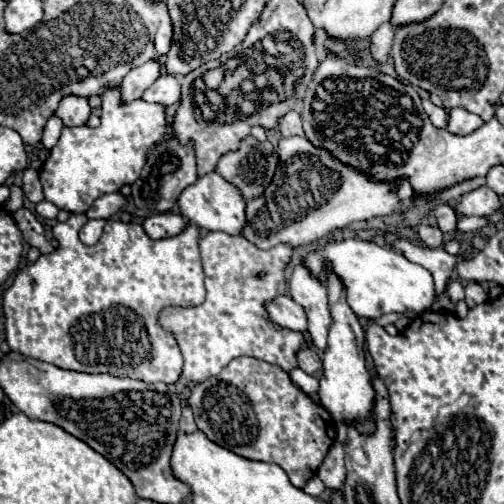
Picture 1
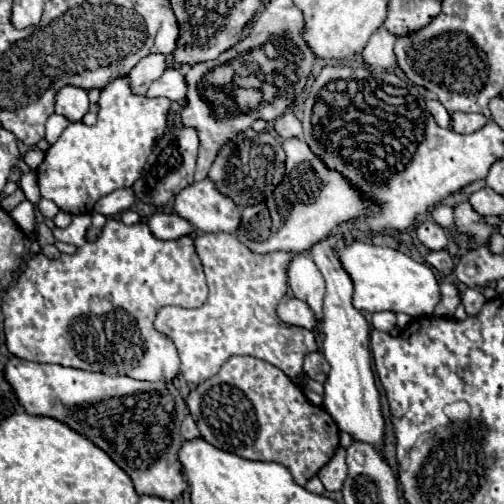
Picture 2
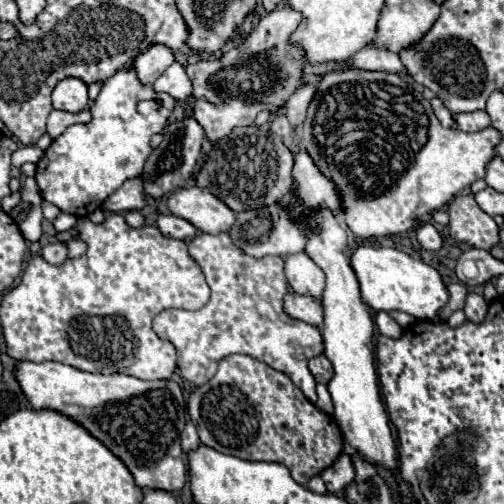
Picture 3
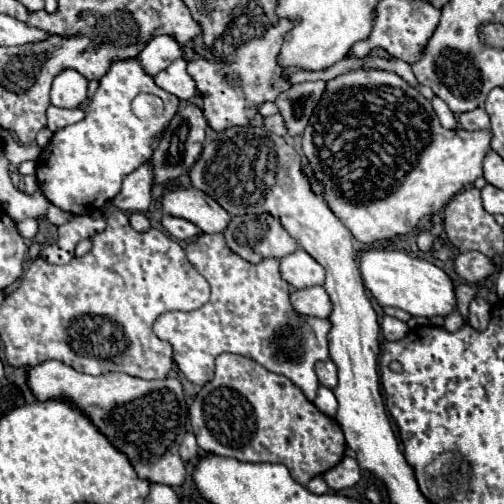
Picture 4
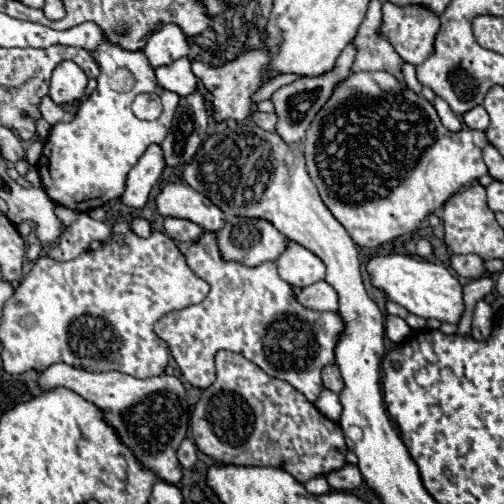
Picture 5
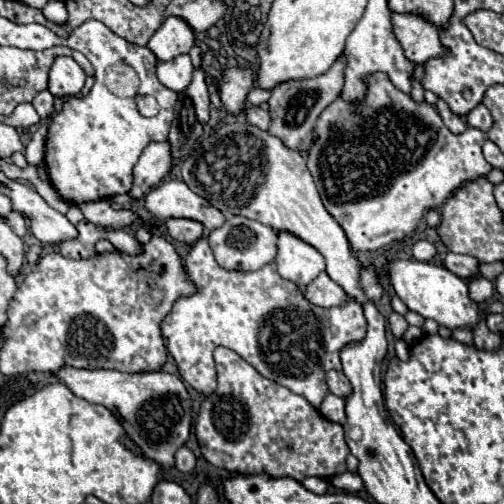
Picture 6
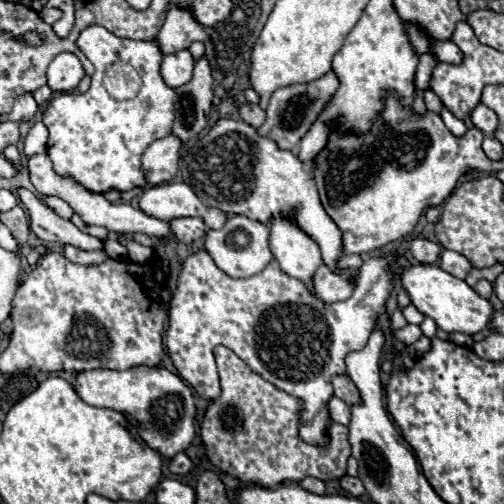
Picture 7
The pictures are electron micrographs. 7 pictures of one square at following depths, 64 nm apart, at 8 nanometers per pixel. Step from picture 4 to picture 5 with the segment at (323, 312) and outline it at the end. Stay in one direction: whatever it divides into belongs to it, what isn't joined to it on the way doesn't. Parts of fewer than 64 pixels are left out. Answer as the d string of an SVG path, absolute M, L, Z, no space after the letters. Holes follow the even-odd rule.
M324 280L302 288L296 294L296 300L304 308L312 308L316 312L336 312L338 310L338 296Z

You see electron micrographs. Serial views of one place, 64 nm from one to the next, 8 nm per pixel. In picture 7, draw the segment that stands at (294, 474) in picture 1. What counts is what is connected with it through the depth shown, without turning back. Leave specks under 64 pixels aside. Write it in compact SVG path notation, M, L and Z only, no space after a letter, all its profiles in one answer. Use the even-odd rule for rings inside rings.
M218 346L214 350L222 394L212 400L200 424L200 438L206 446L208 460L226 474L276 488L282 482L300 482L308 476L320 480L338 480L346 474L346 460L350 456L348 428L330 424L326 428L328 444L308 444L300 438L302 400L288 396L288 392L256 376L230 348Z

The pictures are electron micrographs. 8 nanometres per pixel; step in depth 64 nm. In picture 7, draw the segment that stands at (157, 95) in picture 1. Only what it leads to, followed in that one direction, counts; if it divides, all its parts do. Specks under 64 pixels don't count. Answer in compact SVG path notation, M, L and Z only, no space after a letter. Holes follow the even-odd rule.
M180 50L176 54L164 56L162 66L160 66L160 74L162 74L162 80L170 88L176 90L176 88L180 88L180 86L190 82L192 68L194 68L194 60L192 60L190 52L188 50Z

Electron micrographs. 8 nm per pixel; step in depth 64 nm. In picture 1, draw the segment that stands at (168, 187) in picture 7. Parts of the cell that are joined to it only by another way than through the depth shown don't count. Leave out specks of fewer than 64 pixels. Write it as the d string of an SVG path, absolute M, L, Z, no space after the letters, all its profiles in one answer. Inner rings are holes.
M210 172L196 180L196 184L188 186L180 198L178 206L182 216L186 216L190 222L194 222L198 228L204 230L222 230L226 234L240 234L246 224L246 200L240 196L240 190L234 184L228 184L218 172Z

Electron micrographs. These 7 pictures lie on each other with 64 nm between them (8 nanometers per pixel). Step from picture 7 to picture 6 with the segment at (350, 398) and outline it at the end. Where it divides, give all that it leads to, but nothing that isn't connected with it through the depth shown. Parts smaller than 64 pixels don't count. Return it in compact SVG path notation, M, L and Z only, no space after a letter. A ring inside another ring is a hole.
M328 370L326 372L326 384L328 384L330 392L340 396L340 398L350 394L350 384L348 384L346 376L342 372L338 372L338 370Z

